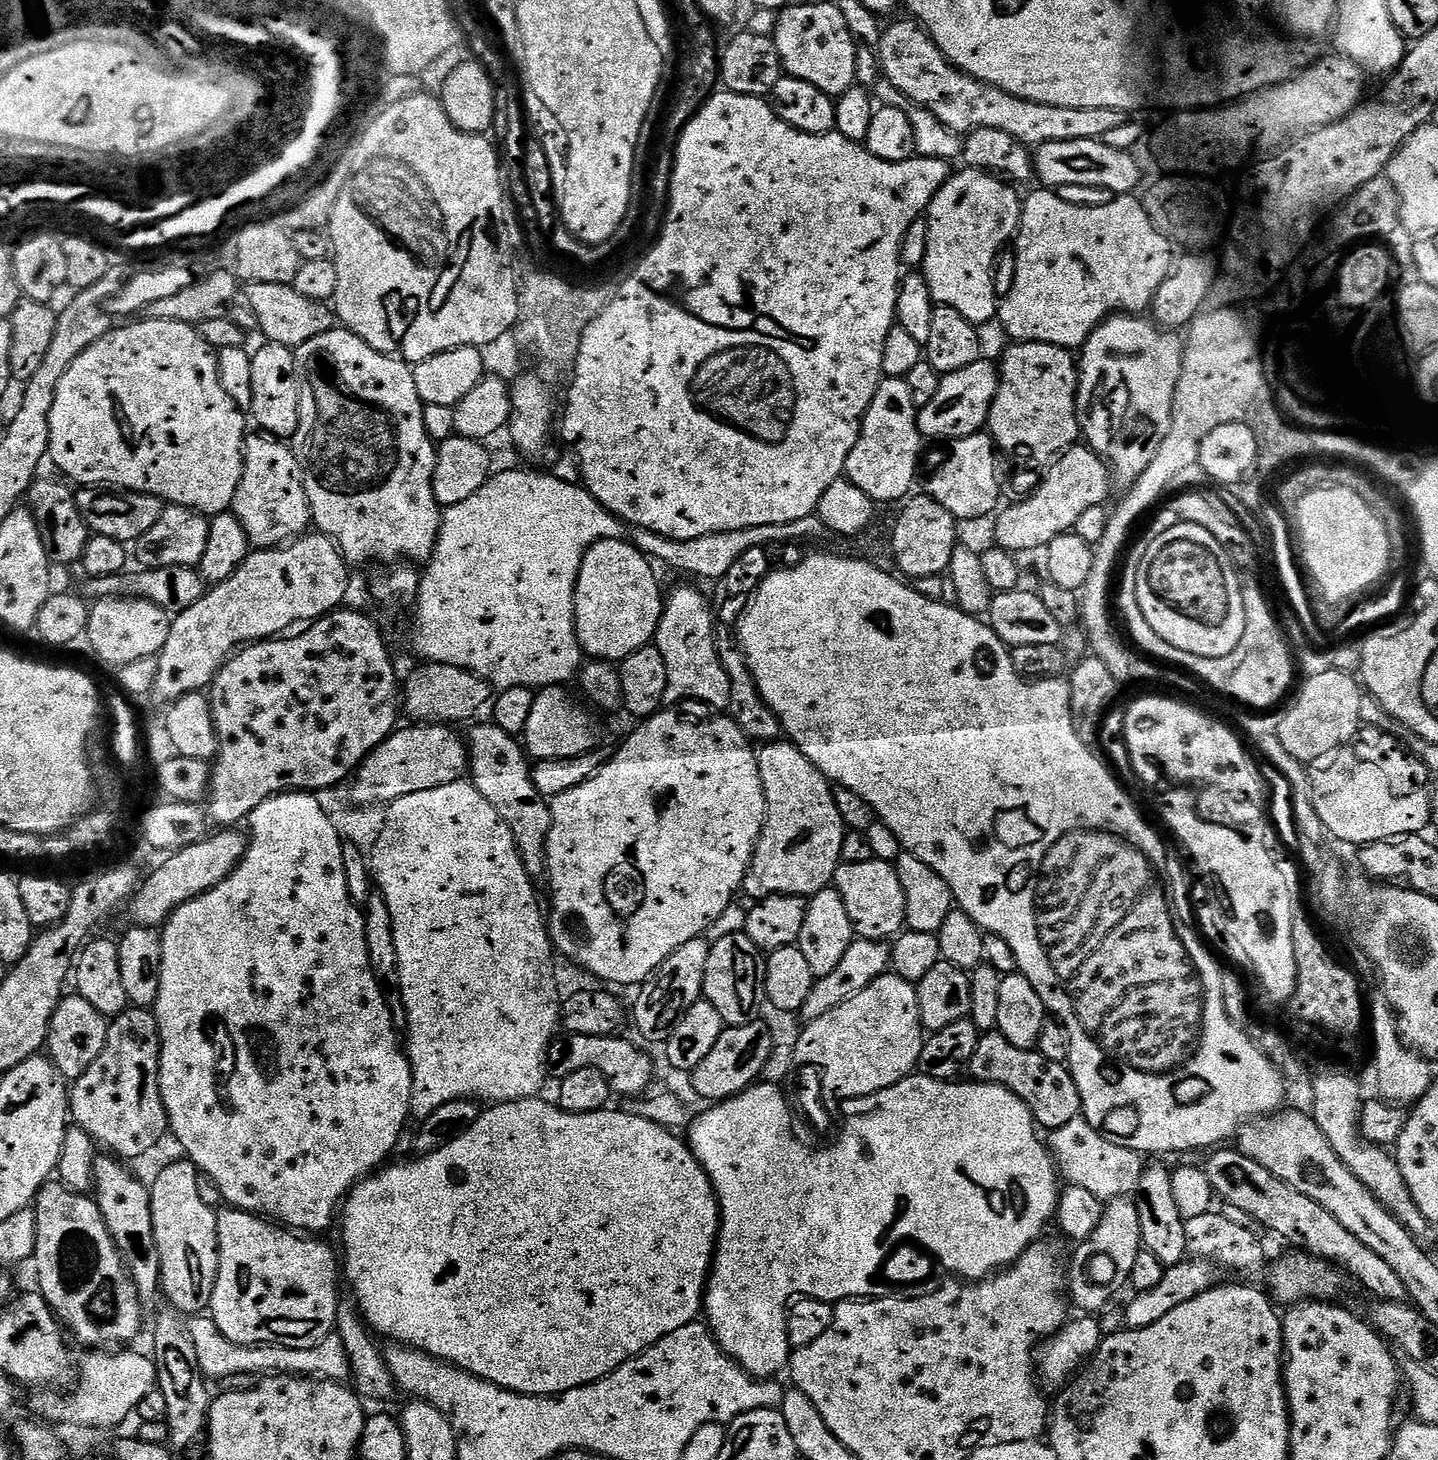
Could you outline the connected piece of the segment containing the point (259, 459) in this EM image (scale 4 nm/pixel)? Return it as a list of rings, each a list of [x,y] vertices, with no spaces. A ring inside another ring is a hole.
[[[249,435],[244,441],[244,473],[231,511],[242,522],[249,545],[256,550],[267,550],[305,535],[310,528],[312,511],[308,508],[304,478],[295,452],[279,439],[259,435]]]

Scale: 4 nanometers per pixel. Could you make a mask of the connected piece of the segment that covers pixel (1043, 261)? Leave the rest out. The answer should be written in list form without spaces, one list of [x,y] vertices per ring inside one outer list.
[[[1039,190],[1040,192],[1032,192],[1022,200],[1020,210],[1020,223],[1018,231],[1014,237],[1014,245],[1016,244],[1016,269],[1012,272],[1012,285],[1008,288],[1008,293],[1003,293],[1002,299],[998,304],[998,324],[1001,324],[1006,331],[1012,335],[1011,339],[1016,342],[1027,342],[1030,344],[1053,344],[1059,348],[1067,348],[1069,350],[1079,349],[1088,340],[1088,335],[1103,324],[1105,320],[1117,314],[1140,314],[1140,312],[1149,307],[1154,298],[1154,294],[1158,290],[1158,286],[1162,286],[1162,278],[1166,278],[1170,267],[1170,259],[1168,260],[1168,251],[1170,245],[1150,222],[1150,218],[1144,213],[1144,205],[1135,195],[1120,194],[1109,204],[1096,204],[1093,208],[1083,208],[1080,204],[1067,204],[1064,200],[1059,200],[1057,193],[1052,190]]]

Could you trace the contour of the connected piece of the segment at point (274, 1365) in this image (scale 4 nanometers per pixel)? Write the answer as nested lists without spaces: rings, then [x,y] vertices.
[[[196,1314],[189,1317],[185,1324],[187,1334],[194,1344],[194,1352],[198,1357],[200,1372],[207,1379],[221,1380],[232,1374],[252,1373],[275,1375],[303,1375],[309,1378],[345,1381],[351,1373],[349,1360],[343,1340],[335,1332],[328,1335],[314,1347],[294,1348],[276,1345],[238,1345],[225,1338],[209,1315]]]

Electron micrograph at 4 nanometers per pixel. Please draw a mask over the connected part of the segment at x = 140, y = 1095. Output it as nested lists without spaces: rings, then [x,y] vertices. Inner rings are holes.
[[[129,1006],[122,1014],[111,1017],[102,1054],[98,1054],[90,1070],[71,1085],[70,1116],[75,1127],[86,1130],[101,1149],[124,1162],[146,1155],[163,1138],[164,1132],[166,1136],[169,1131],[168,1115],[160,1089],[160,1027],[155,1011]]]

